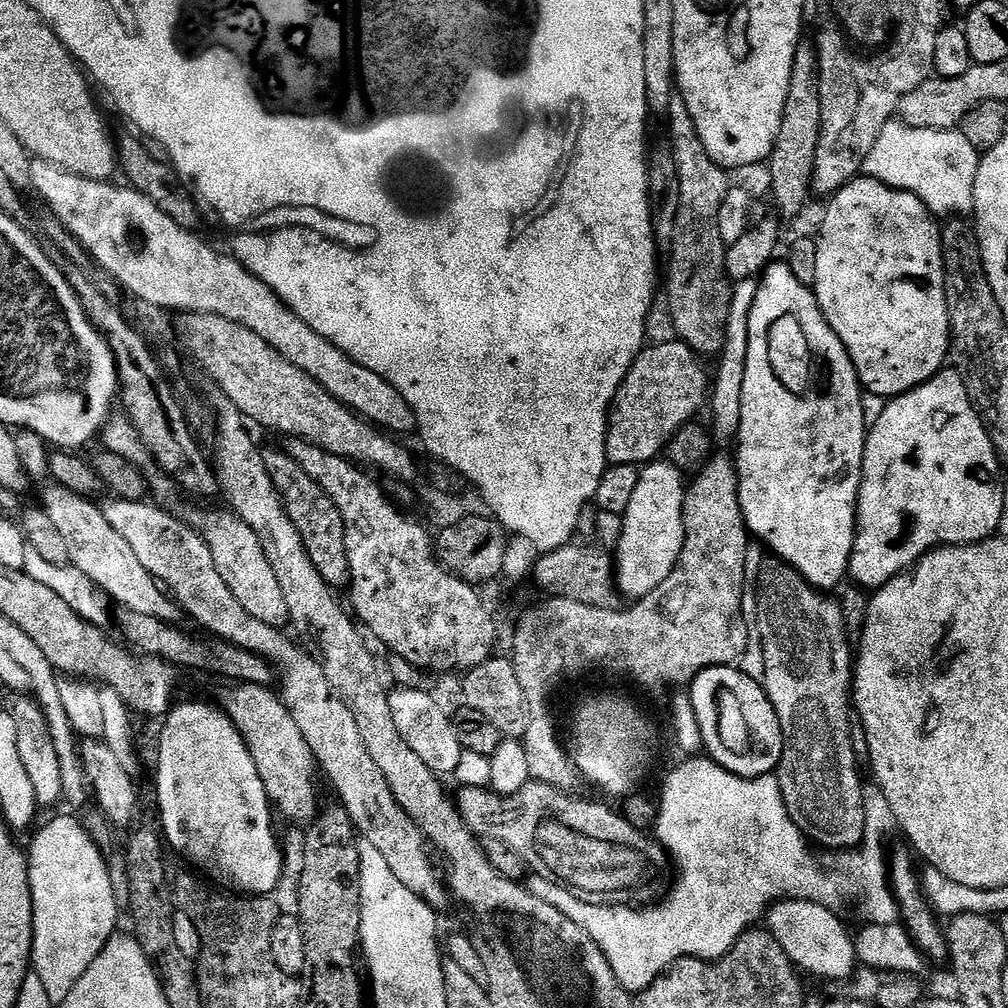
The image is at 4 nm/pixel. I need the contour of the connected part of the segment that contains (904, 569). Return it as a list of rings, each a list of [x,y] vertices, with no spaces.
[[[948,366],[909,392],[901,396],[893,396],[887,401],[882,418],[874,427],[867,429],[864,437],[864,465],[862,466],[862,482],[860,496],[856,499],[856,541],[852,547],[852,557],[848,563],[851,579],[865,590],[875,590],[889,584],[894,577],[907,573],[917,560],[927,556],[929,552],[941,546],[959,546],[962,544],[978,544],[982,540],[995,537],[1000,532],[1002,514],[1006,510],[1004,504],[1004,488],[1000,485],[999,472],[1002,471],[1000,457],[996,455],[992,439],[984,428],[980,413],[972,405],[970,394],[964,385],[964,378],[955,368]]]

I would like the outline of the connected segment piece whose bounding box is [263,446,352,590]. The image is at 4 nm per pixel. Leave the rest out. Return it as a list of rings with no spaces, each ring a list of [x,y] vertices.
[[[283,447],[263,449],[266,462],[266,474],[270,474],[270,482],[278,490],[284,503],[286,514],[290,514],[290,522],[302,534],[302,542],[306,546],[306,554],[310,554],[310,562],[314,562],[314,570],[322,574],[322,578],[333,590],[347,589],[352,582],[350,560],[346,550],[346,525],[338,506],[327,497],[322,486],[298,464],[294,457],[288,455]]]

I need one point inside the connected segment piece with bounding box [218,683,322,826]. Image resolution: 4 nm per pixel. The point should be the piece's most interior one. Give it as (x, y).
(286, 764)

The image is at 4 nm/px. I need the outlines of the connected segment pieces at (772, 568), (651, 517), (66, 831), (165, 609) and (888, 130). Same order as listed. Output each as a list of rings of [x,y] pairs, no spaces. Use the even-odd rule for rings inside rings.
[[[775,558],[769,559],[761,567],[760,575],[754,581],[754,591],[756,594],[754,632],[755,635],[756,632],[760,635],[758,643],[766,662],[766,670],[762,674],[762,683],[765,694],[768,695],[770,702],[774,706],[774,714],[778,714],[778,722],[782,726],[782,738],[784,739],[784,749],[782,750],[780,765],[776,767],[774,773],[778,786],[782,790],[782,802],[786,806],[786,810],[790,814],[794,826],[798,826],[801,834],[811,841],[813,845],[821,844],[822,847],[828,848],[824,850],[855,849],[860,841],[864,839],[865,785],[863,783],[860,784],[860,772],[856,769],[858,761],[852,749],[852,730],[854,724],[853,721],[848,721],[848,712],[850,716],[850,689],[854,675],[854,652],[853,649],[848,649],[848,636],[850,636],[850,632],[844,626],[844,612],[833,597],[832,600],[828,597],[831,595],[825,594],[819,588],[813,588],[812,585],[804,581],[802,574],[798,574],[798,570],[794,570],[790,565],[784,563],[783,560]]]
[[[660,458],[649,462],[640,468],[638,487],[634,490],[630,506],[624,511],[624,525],[622,538],[618,542],[614,553],[614,571],[616,587],[625,597],[639,598],[649,596],[676,569],[678,558],[682,554],[684,545],[684,493],[686,491],[685,477],[667,459]]]
[[[57,814],[54,822],[36,828],[36,837],[32,845],[27,845],[28,877],[30,878],[30,894],[34,906],[34,922],[32,923],[32,962],[31,971],[42,978],[42,986],[46,989],[53,1006],[66,1002],[70,990],[78,986],[78,978],[90,970],[90,962],[102,954],[106,942],[117,935],[116,923],[121,912],[127,909],[130,898],[129,876],[123,857],[116,856],[108,870],[99,848],[92,841],[87,830],[72,816]]]
[[[51,487],[44,492],[42,507],[46,514],[50,514],[56,529],[66,541],[66,550],[70,550],[72,567],[82,570],[86,578],[94,581],[97,589],[109,601],[117,600],[117,605],[138,610],[138,614],[146,614],[150,618],[169,622],[179,621],[179,616],[182,616],[180,605],[161,587],[156,577],[149,574],[146,566],[138,562],[138,557],[135,556],[134,550],[130,550],[126,538],[122,538],[122,534],[118,534],[118,530],[114,530],[114,526],[106,522],[103,507],[99,503],[92,504],[96,502],[89,497],[71,492],[68,488]]]
[[[893,122],[882,130],[862,172],[891,188],[913,192],[937,218],[960,218],[973,211],[974,178],[978,178],[980,157],[963,131],[911,128],[909,124]]]

